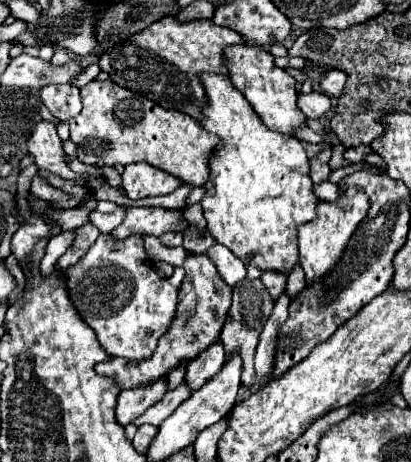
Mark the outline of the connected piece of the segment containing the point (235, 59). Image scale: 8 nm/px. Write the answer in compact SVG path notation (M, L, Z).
M239 44L239 46L229 46L223 52L225 66L229 70L229 78L233 86L243 92L243 96L249 100L253 110L261 116L265 126L271 130L277 130L281 134L293 136L295 128L307 126L307 120L303 112L297 108L297 92L295 92L295 80L293 76L287 74L287 70L277 68L273 64L273 56L265 48L249 46L249 44Z

